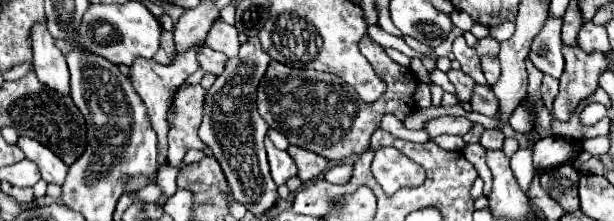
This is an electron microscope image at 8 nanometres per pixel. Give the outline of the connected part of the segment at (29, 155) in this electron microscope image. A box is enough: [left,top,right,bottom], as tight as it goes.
[16,137,68,185]

